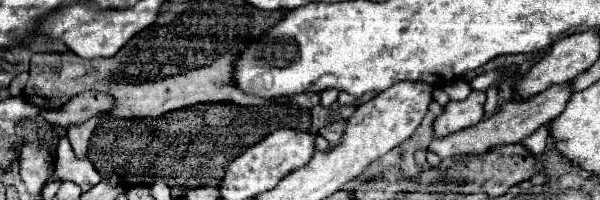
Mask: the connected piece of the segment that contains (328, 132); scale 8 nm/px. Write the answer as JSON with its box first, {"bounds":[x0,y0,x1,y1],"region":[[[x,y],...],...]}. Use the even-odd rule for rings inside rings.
{"bounds":[318,122,342,144],"region":[[[338,122],[338,124],[330,124],[330,126],[326,126],[326,128],[322,128],[318,134],[322,136],[322,138],[326,138],[330,144],[338,144],[338,138],[340,138],[340,134],[342,134],[342,122]]]}

